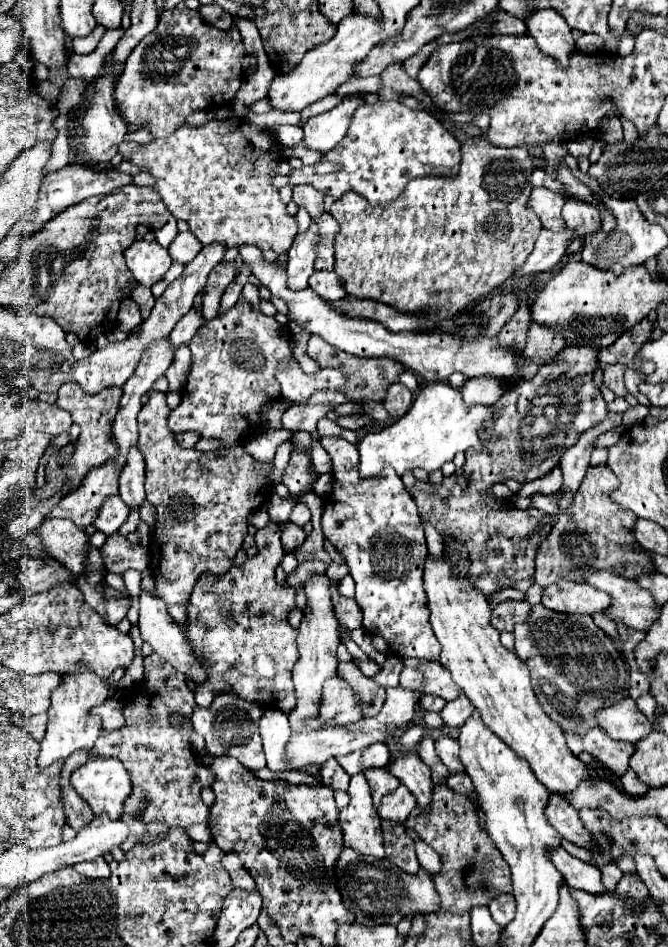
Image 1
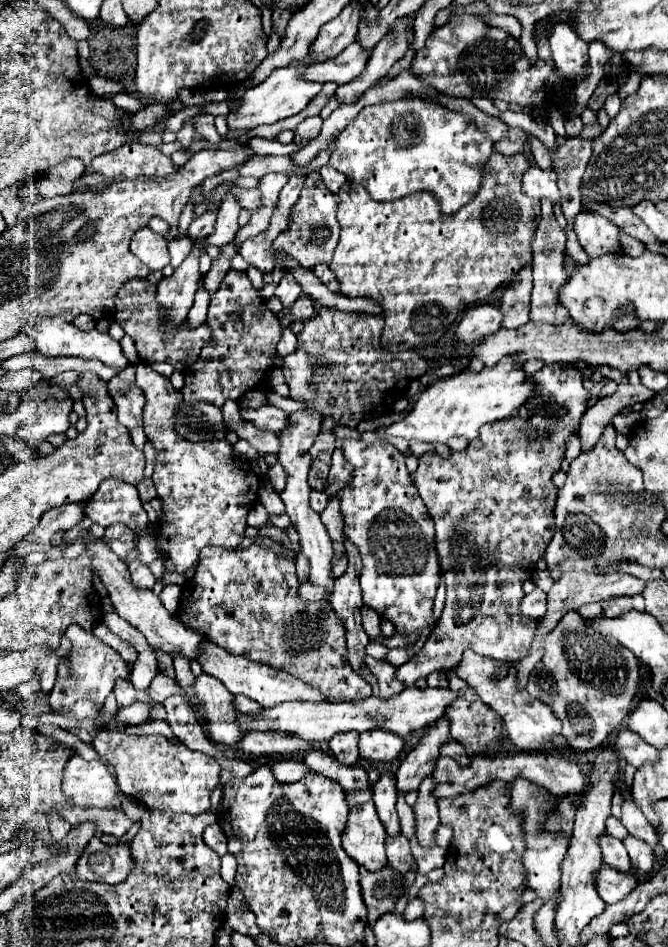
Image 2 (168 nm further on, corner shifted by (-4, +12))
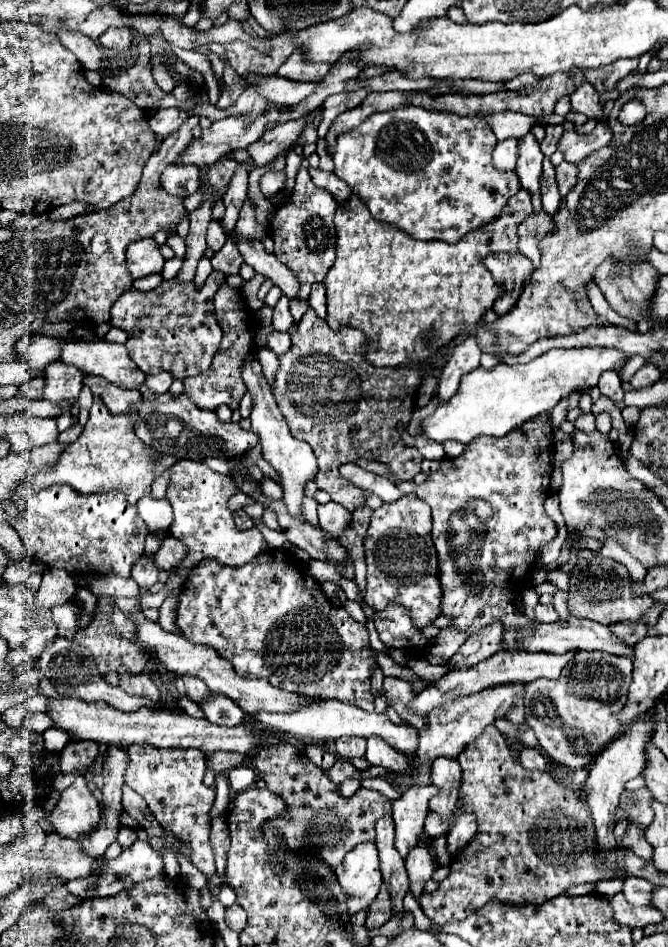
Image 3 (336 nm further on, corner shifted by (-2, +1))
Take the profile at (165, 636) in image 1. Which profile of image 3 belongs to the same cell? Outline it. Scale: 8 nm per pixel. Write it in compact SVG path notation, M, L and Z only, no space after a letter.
M314 698L312 702L302 702L296 710L292 712L254 712L252 720L266 730L274 732L288 732L296 736L304 736L306 740L334 740L340 736L360 736L360 738L370 738L370 736L380 736L390 742L390 746L402 750L404 754L414 754L418 746L418 734L416 728L412 726L402 726L402 724L392 724L386 714L376 714L376 712L364 712L358 706L350 706L338 700L320 700Z

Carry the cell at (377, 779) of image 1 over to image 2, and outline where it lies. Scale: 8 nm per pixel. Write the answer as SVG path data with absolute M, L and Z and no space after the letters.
M382 773L380 781L374 783L374 805L380 821L386 827L388 835L396 835L400 831L398 815L396 815L396 777L392 773Z

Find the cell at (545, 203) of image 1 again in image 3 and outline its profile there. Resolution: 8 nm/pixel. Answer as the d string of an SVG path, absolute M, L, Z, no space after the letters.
M526 134L524 138L520 138L520 156L516 164L516 174L518 174L520 186L530 194L540 194L542 158L544 154L540 152L540 146L532 134Z

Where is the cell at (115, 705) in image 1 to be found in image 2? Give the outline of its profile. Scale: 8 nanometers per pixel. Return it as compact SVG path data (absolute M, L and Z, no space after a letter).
M116 679L114 695L116 695L120 707L132 705L132 703L136 703L136 699L138 699L138 691L134 689L134 685L132 685L128 679Z

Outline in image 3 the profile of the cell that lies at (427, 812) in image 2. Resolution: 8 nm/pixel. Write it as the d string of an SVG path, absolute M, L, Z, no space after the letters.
M418 842L408 858L406 858L406 870L408 870L408 878L410 878L410 890L414 892L416 898L420 898L420 894L424 892L424 884L432 878L436 864L430 858L428 852L428 844L426 842Z

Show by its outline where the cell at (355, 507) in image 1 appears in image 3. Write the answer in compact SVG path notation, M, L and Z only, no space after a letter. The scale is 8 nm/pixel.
M410 494L392 504L382 504L378 510L374 510L364 538L368 564L368 586L364 602L374 610L386 610L392 604L404 606L406 610L410 610L412 622L418 630L440 616L442 600L436 548L430 536L430 528L430 506L426 506L426 502L422 502L418 496Z

